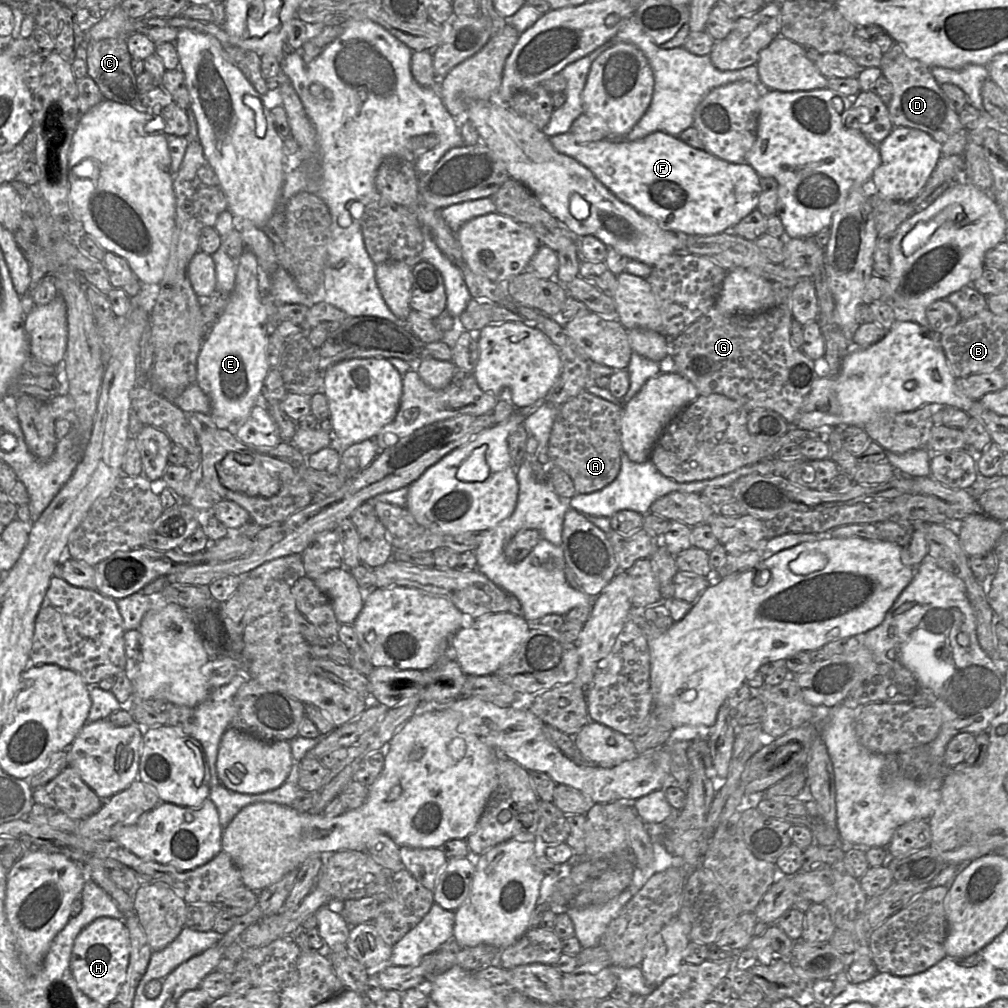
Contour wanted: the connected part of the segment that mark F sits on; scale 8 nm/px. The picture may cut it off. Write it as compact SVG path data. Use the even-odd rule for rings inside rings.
M568 131L550 137L550 142L555 150L574 158L588 168L617 198L654 218L659 226L666 230L691 235L718 234L730 229L757 209L759 174L752 166L723 160L704 149L689 146L678 136L656 131L631 142L612 142L603 139L578 143L575 136Z

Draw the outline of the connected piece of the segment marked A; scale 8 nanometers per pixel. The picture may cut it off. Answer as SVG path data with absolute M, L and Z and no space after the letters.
M586 390L559 408L548 444L552 465L561 467L572 479L577 494L599 491L612 483L620 471L622 406Z

